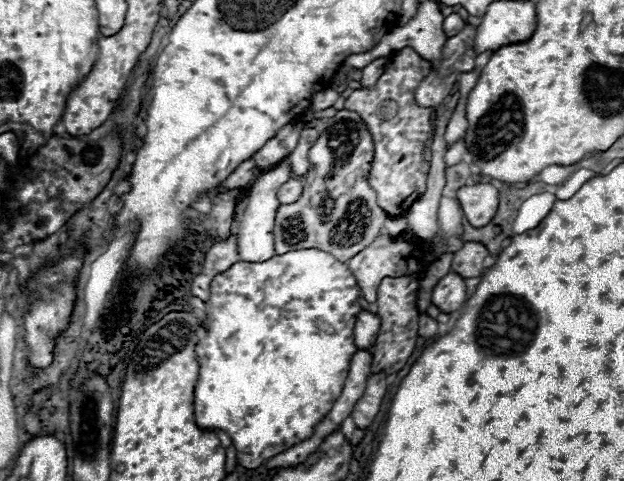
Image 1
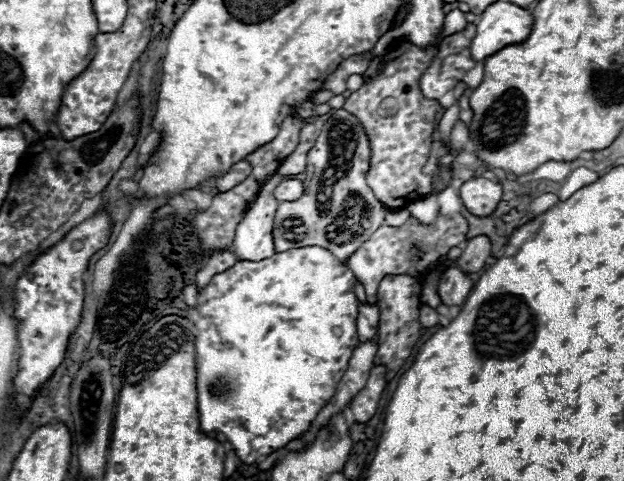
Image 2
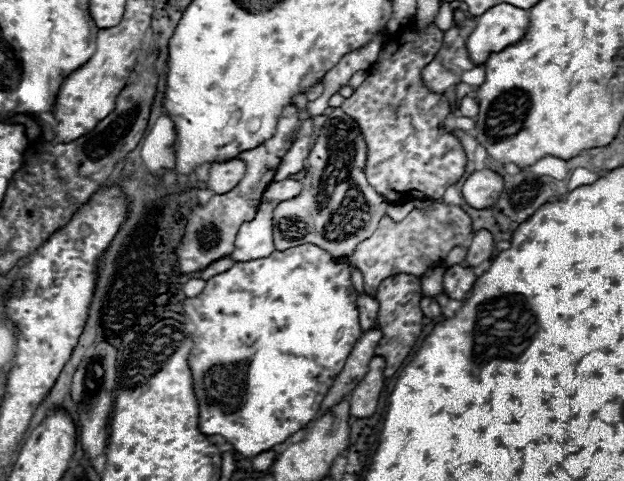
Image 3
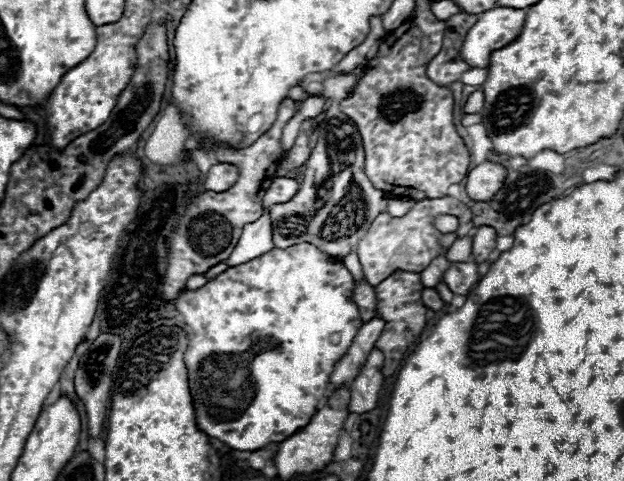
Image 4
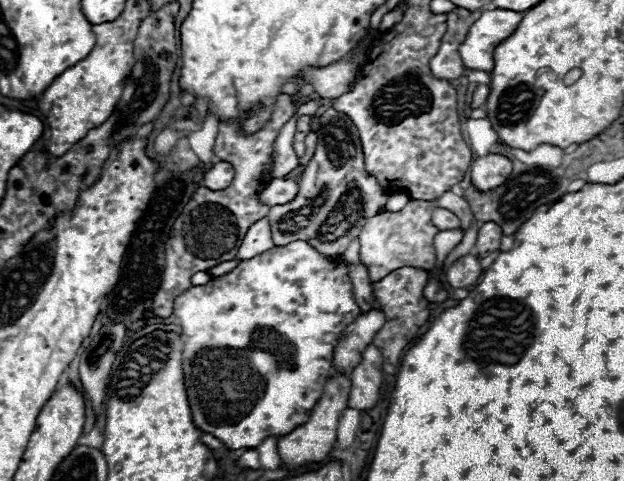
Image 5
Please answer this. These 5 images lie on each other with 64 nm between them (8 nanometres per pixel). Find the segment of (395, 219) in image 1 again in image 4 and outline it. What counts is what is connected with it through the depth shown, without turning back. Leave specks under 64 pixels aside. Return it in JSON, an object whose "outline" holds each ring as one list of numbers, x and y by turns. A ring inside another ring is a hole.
{"outline":[[390,198,388,200,388,214,390,216,394,216,394,218,400,218,400,216,404,216,410,208,414,206,414,200,400,200,400,198]]}

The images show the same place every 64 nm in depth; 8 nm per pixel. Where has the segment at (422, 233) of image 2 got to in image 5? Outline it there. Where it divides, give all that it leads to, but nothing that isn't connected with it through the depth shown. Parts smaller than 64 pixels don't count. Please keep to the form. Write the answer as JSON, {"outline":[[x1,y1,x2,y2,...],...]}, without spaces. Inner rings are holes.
{"outline":[[410,200,406,204,404,210,400,212,380,212,376,216,372,216,372,220,368,220,368,224,364,224,364,232,360,234,360,262,366,266,368,276,374,282,380,282,384,276,388,276,390,272,410,266,410,268,422,268,422,270,430,270,434,266,434,236,440,232,434,224,432,224,432,212,438,204,436,202,428,202,428,200]]}

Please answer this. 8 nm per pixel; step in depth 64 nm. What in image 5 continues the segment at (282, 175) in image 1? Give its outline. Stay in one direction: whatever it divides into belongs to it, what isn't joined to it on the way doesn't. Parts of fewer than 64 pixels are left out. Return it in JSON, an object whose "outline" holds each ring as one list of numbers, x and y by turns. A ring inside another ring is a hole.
{"outline":[[262,218,248,228,248,232,238,248,236,260,250,260,250,258,270,250,272,246,274,246,274,242,270,236,270,222,266,218]]}

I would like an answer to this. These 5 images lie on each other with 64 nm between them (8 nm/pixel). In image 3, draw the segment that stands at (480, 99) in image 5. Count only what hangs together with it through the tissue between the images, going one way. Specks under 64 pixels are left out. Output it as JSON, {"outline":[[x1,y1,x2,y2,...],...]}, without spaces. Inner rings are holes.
{"outline":[[464,96,462,100,460,100,460,114,462,116,466,116,466,118,474,118,476,114,478,114,478,104,476,104,476,100,474,98,470,98,470,96]]}

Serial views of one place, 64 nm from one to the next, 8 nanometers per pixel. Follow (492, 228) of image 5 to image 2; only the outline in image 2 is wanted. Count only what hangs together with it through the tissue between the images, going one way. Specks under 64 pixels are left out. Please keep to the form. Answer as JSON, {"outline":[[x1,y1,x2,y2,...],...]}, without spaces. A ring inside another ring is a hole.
{"outline":[[476,236,466,242,466,248,462,250,462,256,454,262,456,268,460,268,466,274,480,272,484,268,486,258,490,256,490,240,486,236]]}

